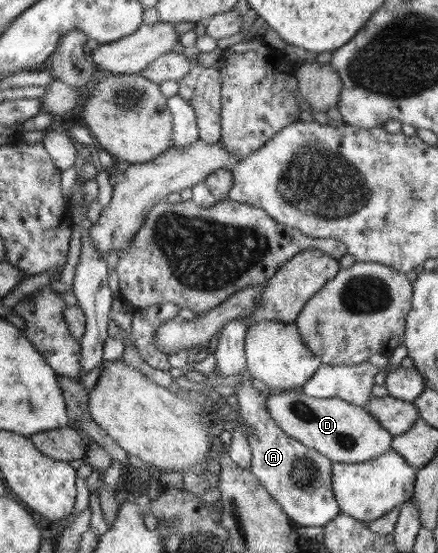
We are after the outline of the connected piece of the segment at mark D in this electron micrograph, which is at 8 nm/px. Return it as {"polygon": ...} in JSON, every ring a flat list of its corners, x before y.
{"polygon":[[296,388,272,392,265,400,269,414,281,430,327,456,334,463,369,462,391,450,394,435,381,426,365,406,358,406,341,398,311,397]]}

